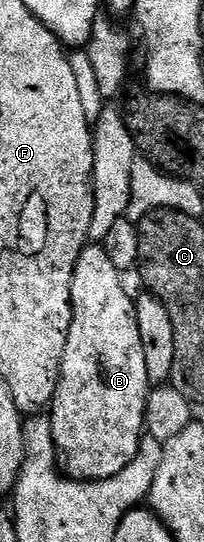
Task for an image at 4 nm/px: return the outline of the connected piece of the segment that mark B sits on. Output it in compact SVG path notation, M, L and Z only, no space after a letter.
M87 246L79 254L71 282L71 330L67 334L67 350L59 386L48 413L53 431L53 446L64 475L74 480L106 480L123 470L135 458L145 432L145 407L151 391L147 378L147 361L143 358L143 338L139 338L139 322L134 297L125 289L123 274L107 258L104 246Z

